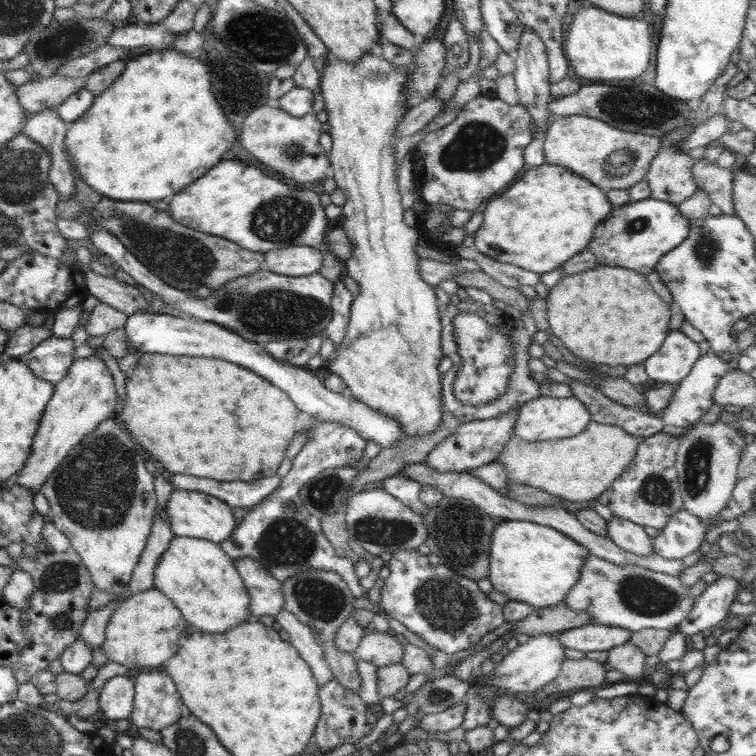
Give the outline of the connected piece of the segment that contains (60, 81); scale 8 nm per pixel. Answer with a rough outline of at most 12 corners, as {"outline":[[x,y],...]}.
{"outline":[[58,73],[16,88],[30,114],[57,109],[85,77]]}

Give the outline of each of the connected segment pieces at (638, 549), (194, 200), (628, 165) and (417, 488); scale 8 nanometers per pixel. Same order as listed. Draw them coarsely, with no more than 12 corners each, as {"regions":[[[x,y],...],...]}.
{"regions":[[[614,516],[607,536],[622,550],[654,554],[654,539],[644,527]],[[222,160],[174,194],[191,230],[266,254],[320,248],[316,186]],[[557,117],[546,164],[605,193],[645,179],[662,135]],[[400,474],[382,482],[387,494],[425,515],[420,500],[422,486]]]}

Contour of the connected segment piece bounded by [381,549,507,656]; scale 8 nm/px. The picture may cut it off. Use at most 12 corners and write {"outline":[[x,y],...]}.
{"outline":[[395,552],[381,608],[449,656],[507,622],[477,581]]}

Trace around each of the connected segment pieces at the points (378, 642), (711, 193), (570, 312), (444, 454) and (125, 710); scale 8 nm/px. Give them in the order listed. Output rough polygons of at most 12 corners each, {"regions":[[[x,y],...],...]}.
{"regions":[[[387,632],[363,634],[356,653],[377,667],[400,664],[404,645]],[[694,170],[694,180],[711,204],[734,216],[734,172]],[[634,270],[563,277],[549,331],[577,358],[644,363],[671,310]],[[519,408],[461,423],[426,465],[475,471],[512,438]],[[117,675],[99,694],[106,720],[130,719],[133,679]]]}

